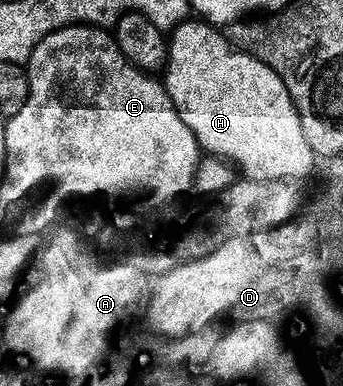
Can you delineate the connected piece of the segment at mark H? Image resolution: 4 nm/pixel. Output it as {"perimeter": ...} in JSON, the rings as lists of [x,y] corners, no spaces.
{"perimeter":[[[190,17],[167,35],[167,58],[163,64],[165,91],[171,97],[183,125],[191,129],[202,152],[220,155],[234,164],[242,176],[251,179],[301,178],[313,167],[315,156],[303,137],[301,118],[279,77],[263,61],[234,49],[216,26]]]}

